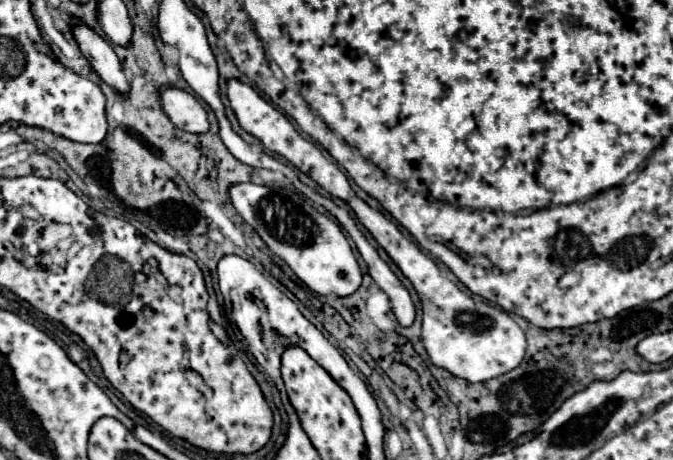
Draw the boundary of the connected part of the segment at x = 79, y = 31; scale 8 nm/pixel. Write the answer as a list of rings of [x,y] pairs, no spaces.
[[[73,19],[73,35],[75,35],[83,55],[87,57],[87,61],[99,73],[99,77],[109,87],[119,91],[121,95],[127,95],[129,93],[129,81],[125,79],[123,65],[121,65],[119,57],[115,55],[113,47],[105,39],[101,39],[93,29],[83,25],[79,19]]]

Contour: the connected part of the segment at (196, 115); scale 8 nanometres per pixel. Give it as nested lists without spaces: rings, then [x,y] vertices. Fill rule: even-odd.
[[[167,87],[161,91],[161,103],[165,115],[187,133],[207,133],[209,119],[203,105],[187,91]]]

